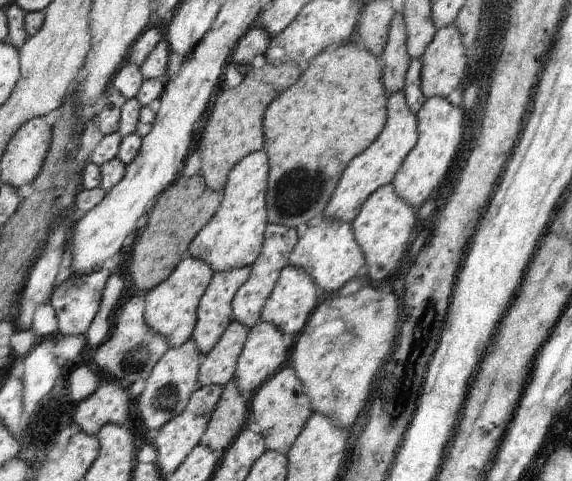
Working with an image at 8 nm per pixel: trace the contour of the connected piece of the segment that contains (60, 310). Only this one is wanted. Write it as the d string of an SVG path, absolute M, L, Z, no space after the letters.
M103 268L93 271L89 274L77 274L75 272L65 281L54 289L50 304L56 310L59 328L58 336L83 336L87 334L87 328L91 326L91 322L95 320L99 306L101 306L101 298L103 298L103 290L107 286L111 272Z

